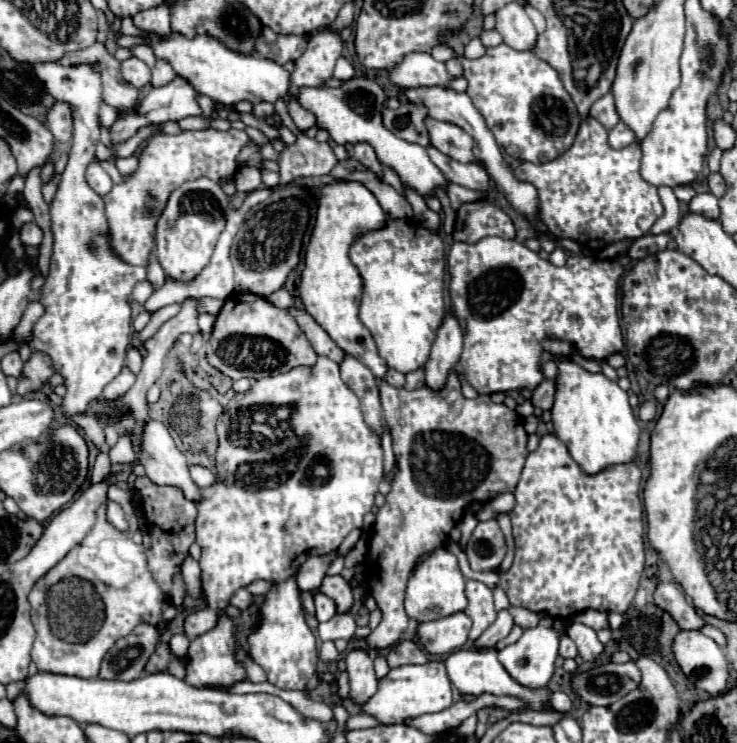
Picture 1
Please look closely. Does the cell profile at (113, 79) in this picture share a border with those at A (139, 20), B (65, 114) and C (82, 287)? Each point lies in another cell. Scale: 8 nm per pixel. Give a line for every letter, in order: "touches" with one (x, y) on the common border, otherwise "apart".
A: apart
B: apart
C: touches (95, 67)

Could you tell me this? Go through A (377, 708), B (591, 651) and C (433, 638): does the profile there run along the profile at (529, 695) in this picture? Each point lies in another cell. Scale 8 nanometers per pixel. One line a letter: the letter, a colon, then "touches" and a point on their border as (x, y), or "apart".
A: touches (447, 674)
B: apart
C: touches (454, 651)

